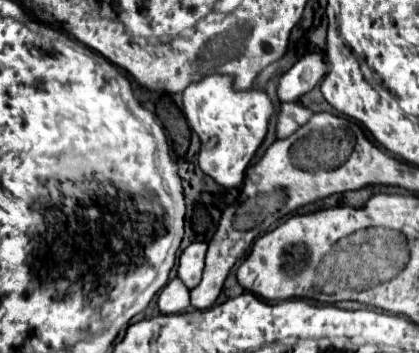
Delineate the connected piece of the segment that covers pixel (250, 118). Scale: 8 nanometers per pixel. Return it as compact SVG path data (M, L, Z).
M210 74L200 82L192 82L184 90L182 97L188 126L200 138L200 170L224 188L238 186L264 140L268 120L274 114L274 106L266 90L250 88L240 92L234 88L234 78L230 78L228 74Z

